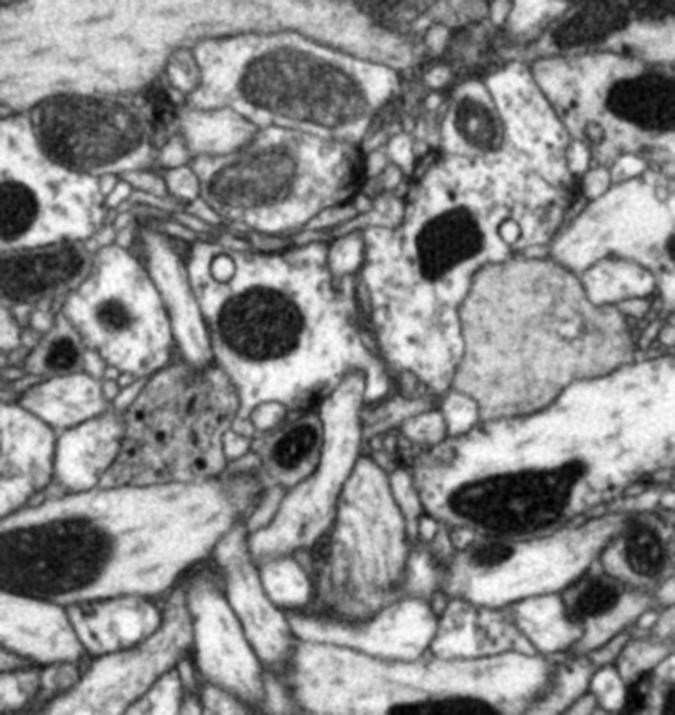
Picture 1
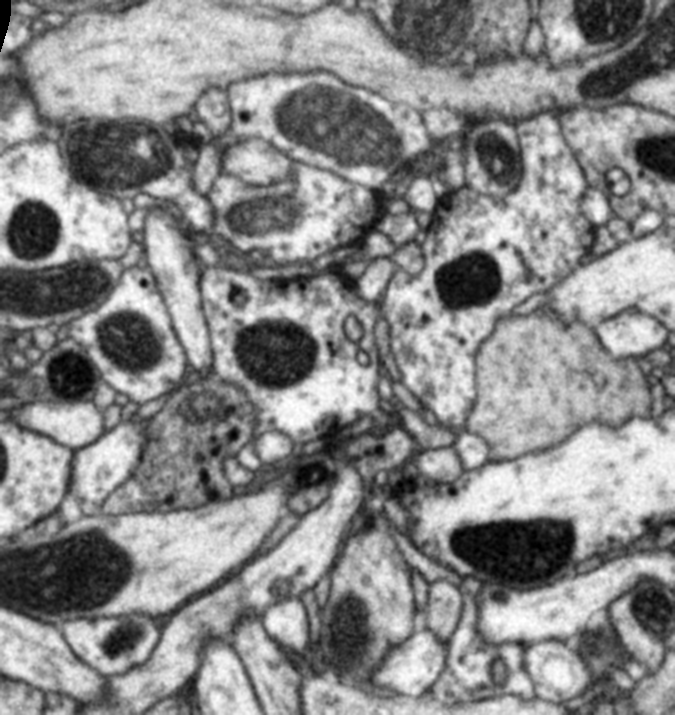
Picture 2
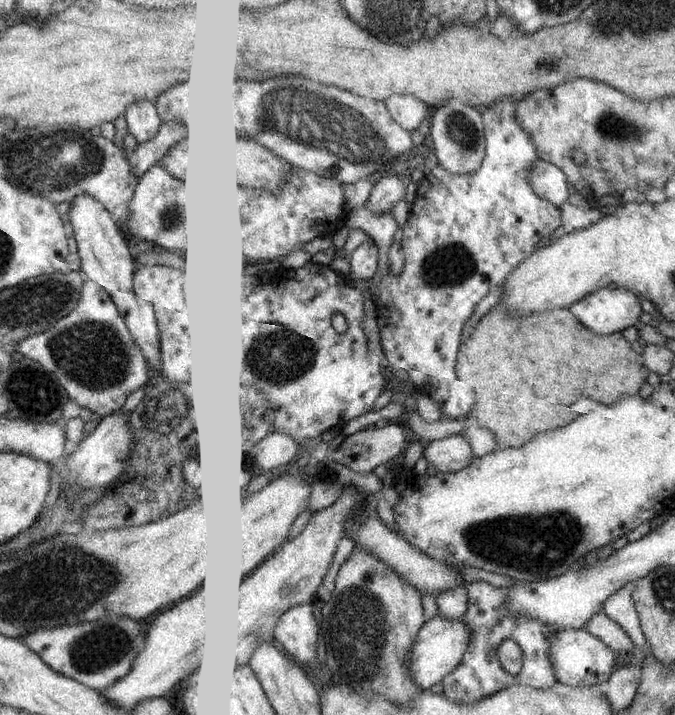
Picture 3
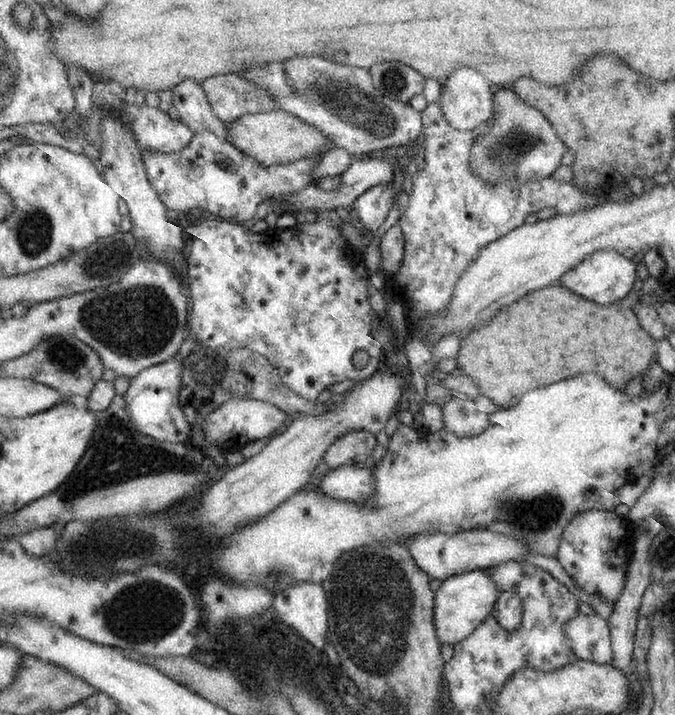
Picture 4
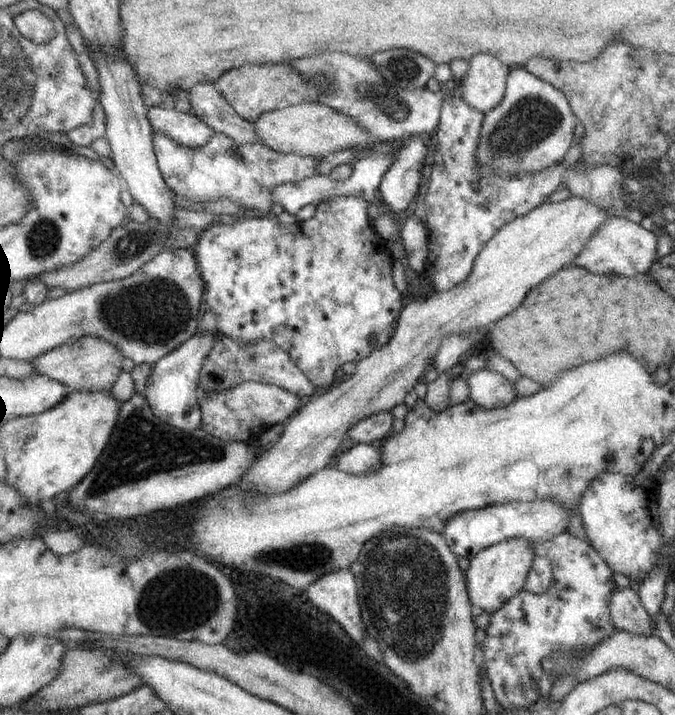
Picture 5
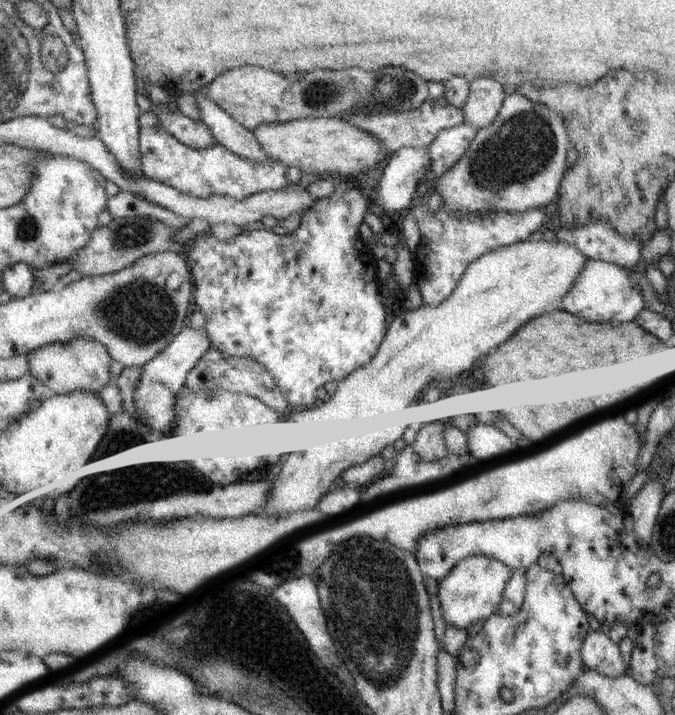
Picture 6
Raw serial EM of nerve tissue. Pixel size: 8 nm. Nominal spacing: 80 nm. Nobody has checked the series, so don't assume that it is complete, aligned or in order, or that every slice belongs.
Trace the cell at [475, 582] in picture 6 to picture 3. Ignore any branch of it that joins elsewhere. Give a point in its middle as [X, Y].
[442, 642]

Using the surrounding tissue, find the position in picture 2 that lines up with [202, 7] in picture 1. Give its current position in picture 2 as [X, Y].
[231, 37]

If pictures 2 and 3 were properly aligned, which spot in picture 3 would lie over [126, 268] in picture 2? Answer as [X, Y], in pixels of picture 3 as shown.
[79, 281]

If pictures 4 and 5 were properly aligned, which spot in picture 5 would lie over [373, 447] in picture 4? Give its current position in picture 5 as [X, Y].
[391, 425]

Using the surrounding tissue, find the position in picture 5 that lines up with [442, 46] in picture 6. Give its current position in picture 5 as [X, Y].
[445, 27]

